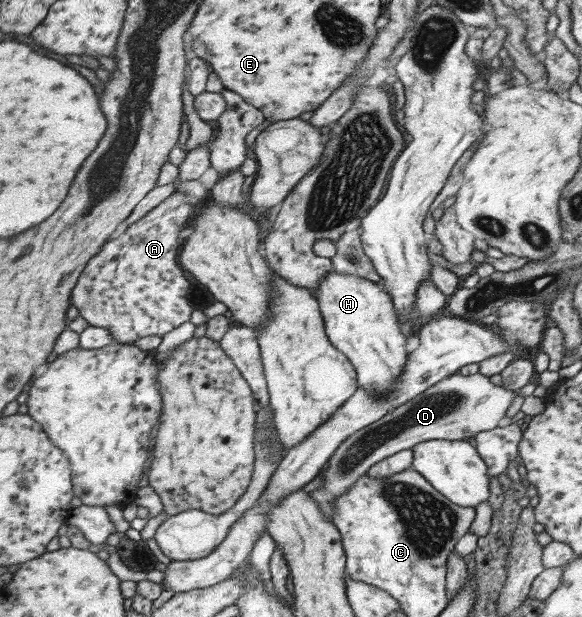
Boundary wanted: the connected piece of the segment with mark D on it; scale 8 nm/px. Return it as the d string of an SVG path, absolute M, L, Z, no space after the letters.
M480 372L470 376L455 373L344 440L324 468L324 487L310 494L319 502L325 517L333 522L333 500L350 492L355 482L379 460L384 460L395 452L411 449L425 440L468 441L468 438L475 437L480 432L492 430L506 419L506 410L517 394L532 396L536 387L537 383L534 381L519 391L509 391L502 385L493 384Z

